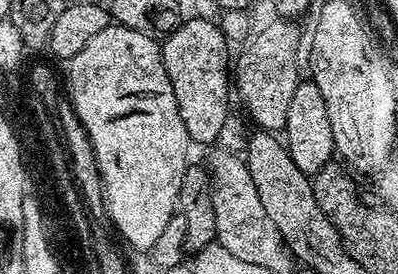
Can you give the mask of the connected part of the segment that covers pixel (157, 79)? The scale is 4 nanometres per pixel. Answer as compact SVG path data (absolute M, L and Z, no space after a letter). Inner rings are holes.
M112 23L94 39L89 39L89 43L85 43L85 47L66 62L65 69L75 117L95 152L106 216L111 225L115 224L116 231L132 245L132 250L150 251L161 231L165 231L165 223L176 216L181 175L185 175L189 164L185 123L181 123L181 111L177 111L177 95L173 95L173 83L169 83L165 71L160 42L141 31Z

